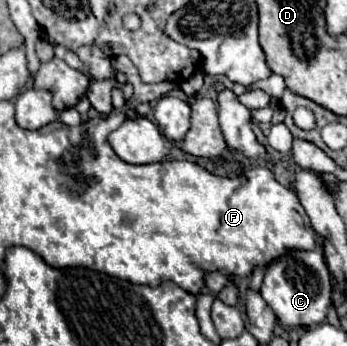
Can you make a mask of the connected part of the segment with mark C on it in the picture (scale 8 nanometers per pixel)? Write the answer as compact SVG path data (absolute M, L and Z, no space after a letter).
M288 250L266 266L260 286L264 302L284 326L316 326L326 318L330 302L330 278L320 250Z

